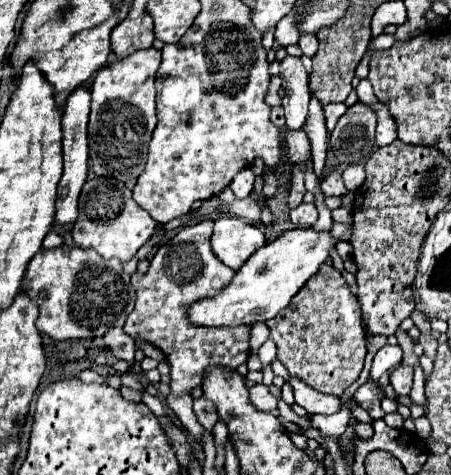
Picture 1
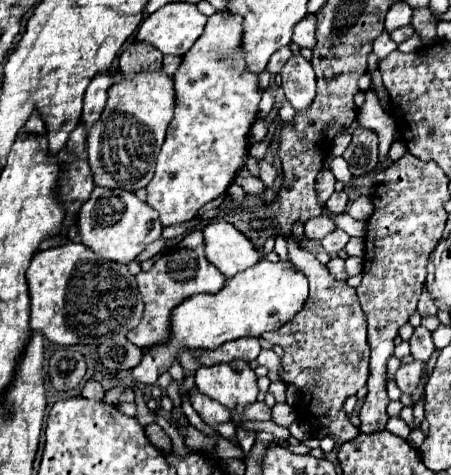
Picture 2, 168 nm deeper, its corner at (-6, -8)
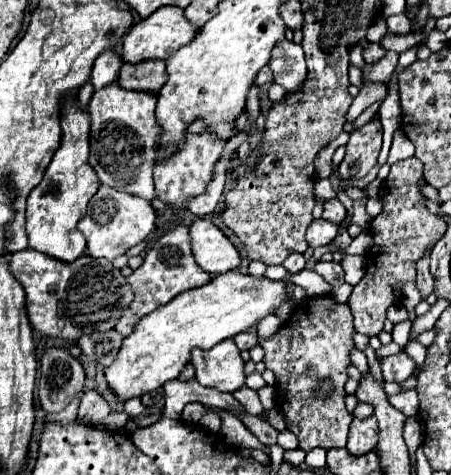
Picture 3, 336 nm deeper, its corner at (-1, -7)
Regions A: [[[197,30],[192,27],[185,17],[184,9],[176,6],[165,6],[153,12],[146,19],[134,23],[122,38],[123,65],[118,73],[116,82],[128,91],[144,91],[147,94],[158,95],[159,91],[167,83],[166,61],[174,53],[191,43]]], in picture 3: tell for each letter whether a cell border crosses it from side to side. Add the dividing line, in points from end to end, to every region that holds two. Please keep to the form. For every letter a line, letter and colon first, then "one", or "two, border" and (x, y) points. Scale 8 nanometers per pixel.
A: two, border (124, 62), (137, 64), (154, 58), (165, 62)

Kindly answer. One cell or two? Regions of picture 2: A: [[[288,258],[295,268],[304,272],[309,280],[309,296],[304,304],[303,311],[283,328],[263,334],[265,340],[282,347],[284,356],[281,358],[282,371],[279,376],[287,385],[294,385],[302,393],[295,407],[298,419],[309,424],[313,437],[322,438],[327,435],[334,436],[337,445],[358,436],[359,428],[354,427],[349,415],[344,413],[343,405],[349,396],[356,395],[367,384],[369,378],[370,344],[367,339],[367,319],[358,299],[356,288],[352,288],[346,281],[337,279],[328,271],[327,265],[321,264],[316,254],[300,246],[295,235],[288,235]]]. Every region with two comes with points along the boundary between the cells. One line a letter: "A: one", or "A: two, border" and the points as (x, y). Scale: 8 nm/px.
A: one

